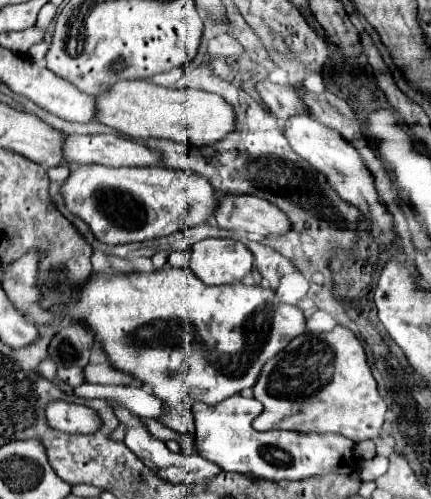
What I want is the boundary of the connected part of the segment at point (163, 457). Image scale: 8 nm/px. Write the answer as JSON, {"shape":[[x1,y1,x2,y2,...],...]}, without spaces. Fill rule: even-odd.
{"shape":[[113,407,117,419,121,421,121,425,125,425,125,445,147,465,147,467,153,467,153,471,157,471,157,475,161,475,165,481,169,483,187,483,187,481,205,481,205,479,211,479,213,475,217,475,221,471,221,467,217,467,215,463,203,459,201,455,183,455,183,453,171,453,165,443,161,439,155,439,147,427,143,425,143,421,131,413,129,409,125,407]]}

